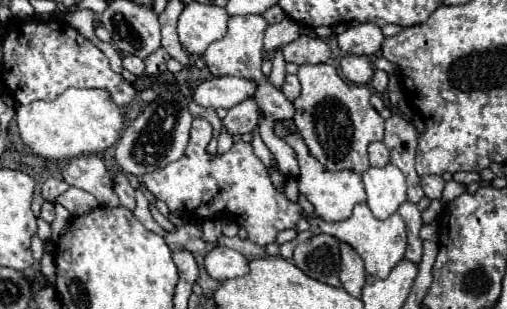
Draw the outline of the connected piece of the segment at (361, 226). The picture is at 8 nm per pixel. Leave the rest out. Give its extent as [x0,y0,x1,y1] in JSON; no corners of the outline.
[303,204,407,278]

